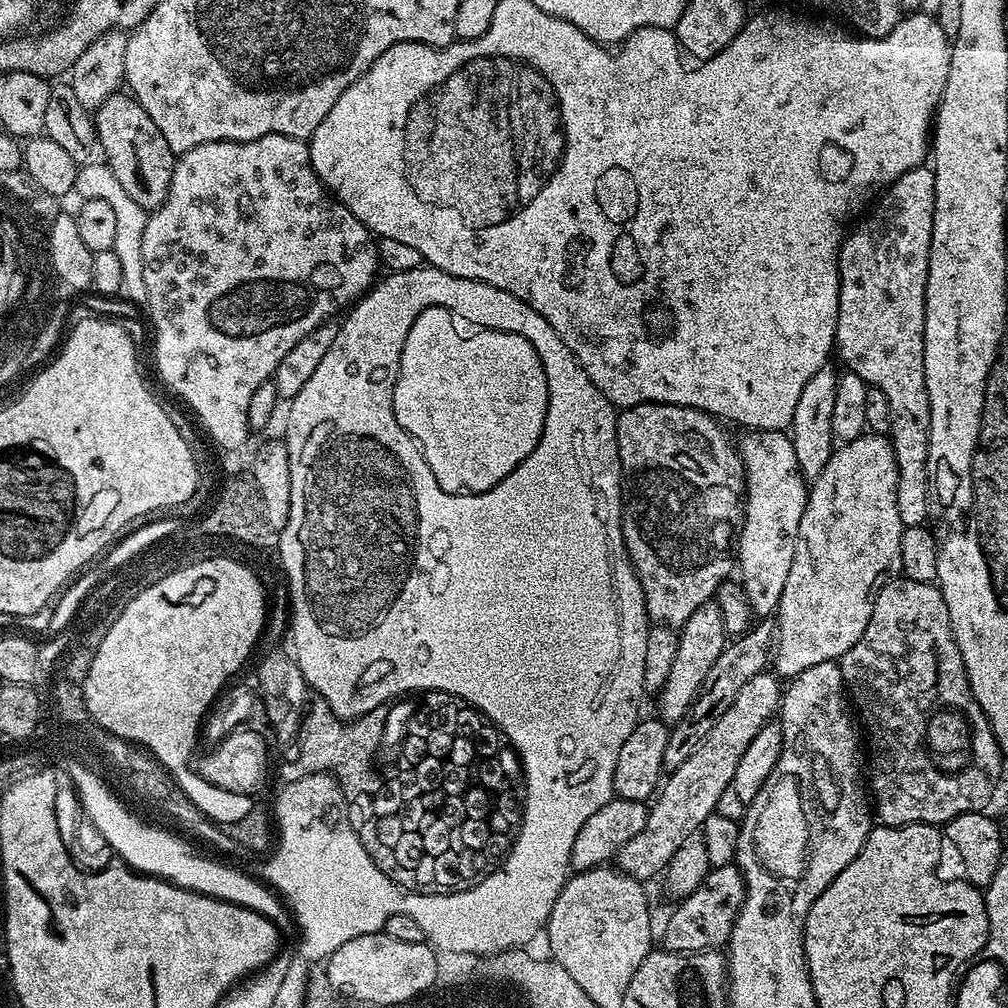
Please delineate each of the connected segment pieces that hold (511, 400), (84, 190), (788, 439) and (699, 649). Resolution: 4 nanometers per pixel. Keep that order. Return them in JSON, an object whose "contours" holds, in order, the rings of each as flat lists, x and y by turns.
{"contours":[[[427,308,414,318,414,326,410,326,410,334,406,334,406,342,402,346,402,358,400,359,400,373,394,386,392,401,394,402,394,418,398,418,398,426,406,430,416,441,420,452,426,458,426,466,430,466,430,474,442,486,444,492,455,496,461,494,475,494,477,492,489,492,502,478,506,478,519,464,525,460,538,446,542,438,542,430,546,422,546,410,548,409,548,387,546,386,546,370,530,342,522,338,516,332,503,332,493,328,476,328,465,330,454,319,454,314,449,308]],[[89,162,79,169,76,173,75,195,89,200,90,198,102,198,102,202,107,202,116,216,116,237,114,237,114,254,118,254,118,259,122,265,122,286,120,287,120,296,123,297,129,305,140,306,147,305,146,298,146,277,142,275,142,234,146,234,146,222,149,213,126,190,122,190,122,182,114,178,114,174,108,169,107,163]],[[748,430,738,440,740,457,744,463,744,525,738,533,738,576,744,586,748,605,752,607,753,617,768,618,776,611,782,598,782,586,786,586,786,578,790,574,790,562,794,562,794,550,798,540,798,526,802,522,802,514,806,510,809,485,800,472,798,458,794,455,792,437,787,431,758,432]],[[715,599,708,600,679,629,678,654,674,654,674,666,670,666,670,674,655,697,659,719,675,722,682,719,692,708,701,686,706,682,706,674,710,674,710,666,718,662,718,654,722,654,726,643,726,633,722,622,722,610]]]}

